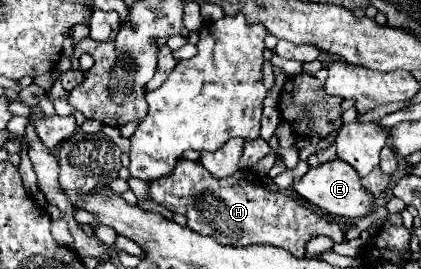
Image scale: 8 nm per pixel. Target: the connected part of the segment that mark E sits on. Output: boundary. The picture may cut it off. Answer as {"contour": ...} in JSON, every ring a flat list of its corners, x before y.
{"contour":[[340,159,322,163,318,167,308,167,308,171,298,181,292,183,292,189,306,201,314,203,316,207,320,207,332,215,344,217,344,219,352,219,352,221,362,219,372,209,370,195,368,195,368,191,362,189,358,173,346,161,340,161]]}

